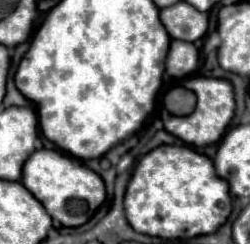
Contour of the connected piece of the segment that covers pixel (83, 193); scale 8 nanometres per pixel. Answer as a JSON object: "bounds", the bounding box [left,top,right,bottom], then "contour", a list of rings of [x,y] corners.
{"bounds":[22,148,106,228],"contour":[[[46,148],[36,150],[24,164],[22,184],[48,210],[52,220],[68,228],[86,224],[94,216],[98,206],[106,200],[102,178],[94,170],[84,166],[80,160],[70,158],[58,150],[46,150]]]}

